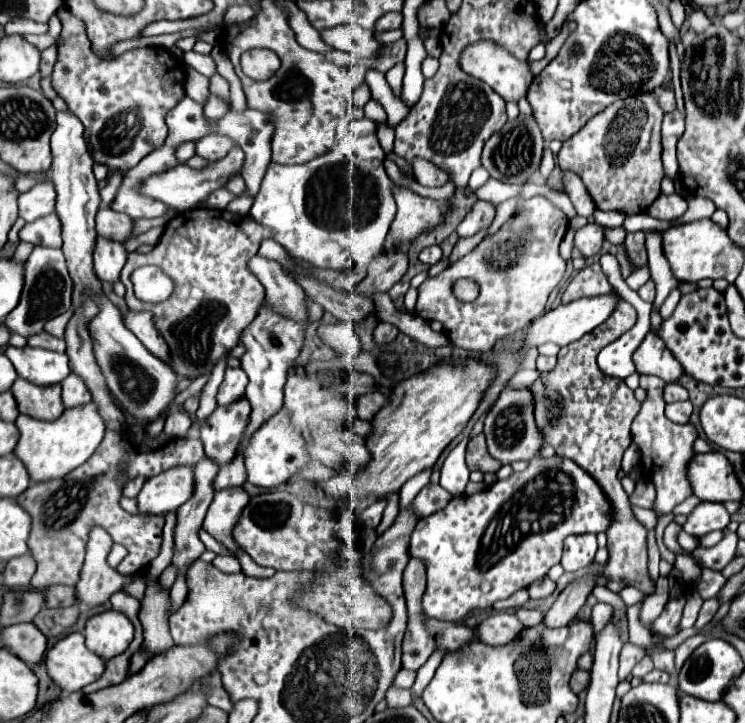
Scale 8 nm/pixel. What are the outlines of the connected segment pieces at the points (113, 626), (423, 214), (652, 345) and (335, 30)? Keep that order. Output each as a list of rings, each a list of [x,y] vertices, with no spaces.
[[[103,611],[93,615],[85,625],[85,645],[101,659],[121,655],[133,641],[133,623],[119,611]]]
[[[395,185],[395,201],[397,201],[397,215],[389,233],[387,247],[409,243],[419,233],[431,231],[443,221],[443,213],[447,211],[445,201],[425,199],[397,185]]]
[[[647,333],[647,337],[635,349],[633,363],[637,373],[657,375],[667,383],[673,383],[683,375],[681,365],[677,363],[677,359],[673,359],[671,351],[655,333]]]
[[[345,23],[331,27],[329,31],[321,31],[321,37],[329,47],[347,51],[355,57],[375,57],[375,53],[381,49],[381,43],[373,39],[371,31],[365,31],[363,27],[353,23]]]

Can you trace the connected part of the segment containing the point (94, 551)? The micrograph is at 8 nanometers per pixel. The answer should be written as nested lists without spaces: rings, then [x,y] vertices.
[[[93,527],[89,533],[81,577],[77,581],[77,599],[81,605],[103,605],[113,593],[121,591],[127,581],[131,581],[131,577],[119,575],[113,567],[109,567],[107,555],[111,547],[111,535],[103,527]]]

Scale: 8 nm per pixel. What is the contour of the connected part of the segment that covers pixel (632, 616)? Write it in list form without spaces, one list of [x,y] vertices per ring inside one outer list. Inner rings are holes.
[[[640,601],[627,608],[629,639],[631,639],[633,643],[637,643],[637,645],[647,647],[647,645],[651,643],[651,633],[649,633],[649,629],[645,629],[645,627],[639,623],[639,611],[642,602],[643,601]]]

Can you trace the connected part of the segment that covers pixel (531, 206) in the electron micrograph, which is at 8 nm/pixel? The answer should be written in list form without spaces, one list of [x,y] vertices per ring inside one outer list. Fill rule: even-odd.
[[[541,195],[529,199],[527,203],[521,205],[521,211],[517,215],[513,215],[507,223],[503,223],[503,227],[495,235],[483,239],[471,253],[461,257],[457,263],[453,263],[439,275],[425,279],[419,285],[419,299],[415,305],[415,313],[419,313],[419,317],[423,317],[425,321],[441,321],[443,329],[453,345],[463,347],[467,351],[475,351],[475,353],[489,351],[497,339],[523,329],[533,319],[543,315],[549,293],[557,287],[557,283],[563,279],[565,269],[567,269],[567,261],[559,255],[559,245],[563,241],[567,225],[569,225],[569,221],[567,221],[565,213],[559,207],[555,207],[549,199],[545,199]],[[457,279],[477,281],[479,297],[471,303],[459,301],[453,295],[453,283]]]

